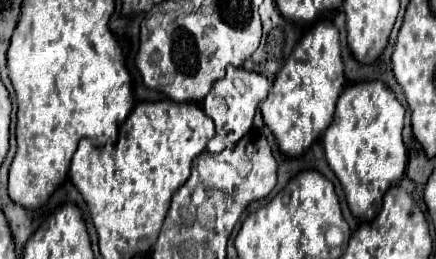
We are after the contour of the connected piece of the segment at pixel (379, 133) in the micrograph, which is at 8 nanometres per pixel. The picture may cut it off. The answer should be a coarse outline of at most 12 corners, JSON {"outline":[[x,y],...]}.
{"outline":[[384,82],[340,94],[324,154],[352,216],[404,176],[404,106]]}

